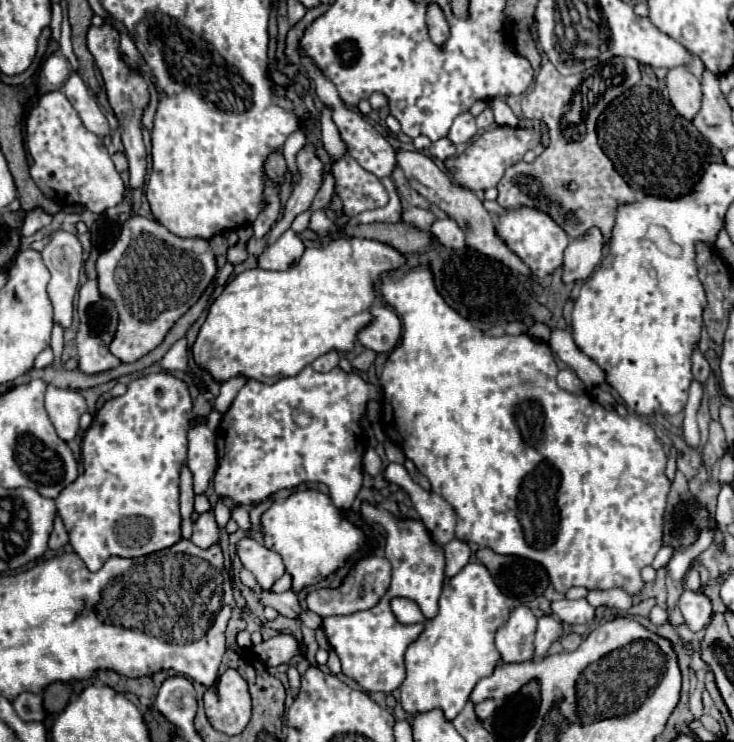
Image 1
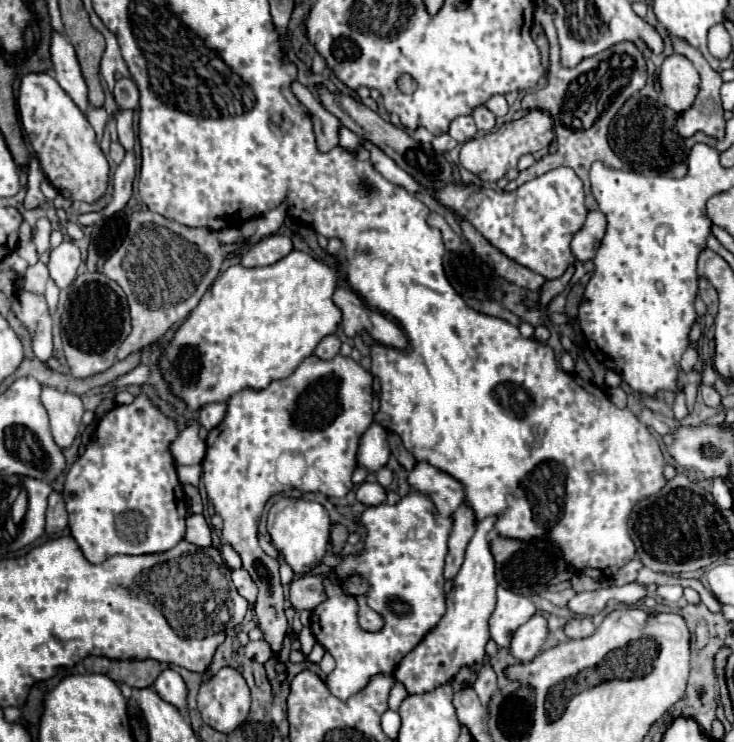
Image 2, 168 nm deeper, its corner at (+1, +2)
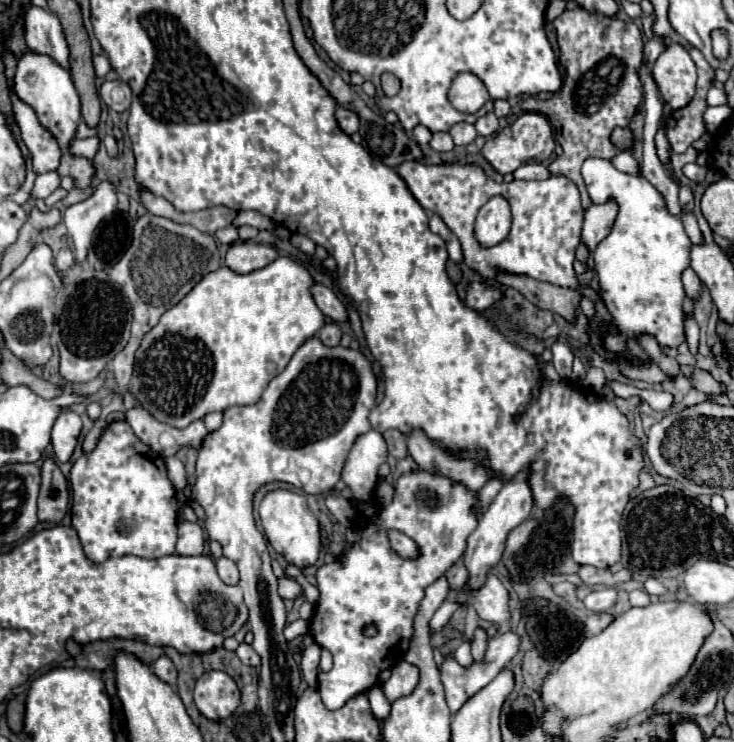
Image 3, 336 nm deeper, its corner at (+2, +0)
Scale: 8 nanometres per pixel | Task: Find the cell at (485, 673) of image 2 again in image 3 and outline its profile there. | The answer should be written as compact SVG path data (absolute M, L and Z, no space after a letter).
M477 630L475 638L471 642L475 662L481 662L481 658L485 658L485 646L487 646L487 634L485 634L485 630Z

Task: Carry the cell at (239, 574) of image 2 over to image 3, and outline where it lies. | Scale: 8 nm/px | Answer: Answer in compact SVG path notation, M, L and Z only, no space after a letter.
M229 558L217 560L217 572L225 584L239 584L239 570Z

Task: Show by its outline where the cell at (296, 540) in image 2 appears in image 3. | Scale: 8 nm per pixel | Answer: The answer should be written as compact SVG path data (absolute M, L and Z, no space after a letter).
M273 490L269 492L259 506L259 516L263 522L263 530L265 536L269 540L269 544L293 566L297 568L307 568L311 564L315 564L315 560L319 558L319 550L321 550L321 542L319 542L319 522L317 518L311 514L305 496L297 494L297 492L289 492L289 490Z

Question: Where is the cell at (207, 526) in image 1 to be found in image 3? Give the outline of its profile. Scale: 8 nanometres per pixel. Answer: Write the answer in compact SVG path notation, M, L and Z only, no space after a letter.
M179 522L179 540L177 540L177 554L183 556L199 556L205 548L205 536L197 522Z

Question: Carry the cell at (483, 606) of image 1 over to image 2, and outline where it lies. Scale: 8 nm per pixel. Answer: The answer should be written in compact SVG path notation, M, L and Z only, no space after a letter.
M488 516L478 522L478 528L466 548L464 564L452 582L452 590L446 596L446 614L438 622L438 626L428 632L420 644L404 656L402 664L396 668L396 680L406 684L408 694L430 692L438 684L450 682L462 666L482 664L486 658L486 642L490 638L488 618L494 612L494 596L496 596L496 572L494 572L494 556L490 552L488 534L494 530L496 516Z

